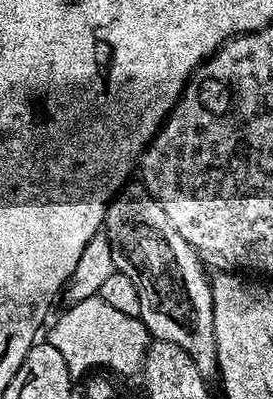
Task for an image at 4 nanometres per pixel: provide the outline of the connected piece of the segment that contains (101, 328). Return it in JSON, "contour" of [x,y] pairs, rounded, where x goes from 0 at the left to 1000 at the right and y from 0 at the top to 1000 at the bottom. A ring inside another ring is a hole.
{"contour":[[[359,739],[326,744],[293,759],[256,762],[242,777],[245,782],[190,815],[179,857],[209,875],[209,885],[223,885],[223,895],[238,895],[238,915],[253,915],[264,942],[315,942],[337,925],[388,925],[407,935],[425,930],[436,940],[480,940],[491,930],[495,937],[520,932],[546,862],[538,820],[520,797],[454,789],[440,777],[414,774]]]}

